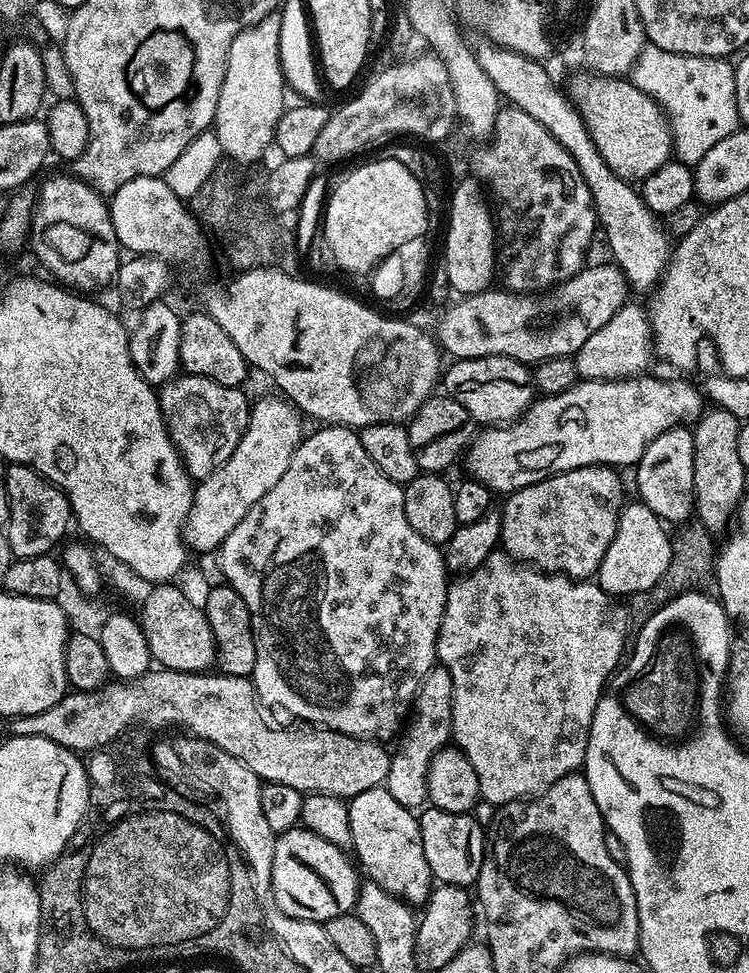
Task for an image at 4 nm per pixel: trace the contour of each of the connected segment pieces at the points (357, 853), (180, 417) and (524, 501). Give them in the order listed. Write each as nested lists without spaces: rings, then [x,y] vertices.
[[[387,787],[371,788],[347,801],[350,814],[351,851],[363,875],[382,890],[394,894],[413,906],[423,906],[434,887],[430,862],[422,851],[422,834],[417,813],[406,806],[398,806],[390,798]]]
[[[177,375],[159,389],[160,409],[168,427],[168,436],[180,451],[180,459],[193,481],[205,480],[222,462],[234,454],[234,446],[248,425],[250,399],[243,387],[218,386],[205,376]]]
[[[595,464],[546,478],[511,493],[500,517],[500,544],[513,560],[523,562],[537,570],[554,572],[582,580],[595,577],[602,558],[614,538],[620,510],[626,503],[624,484],[615,467]]]

